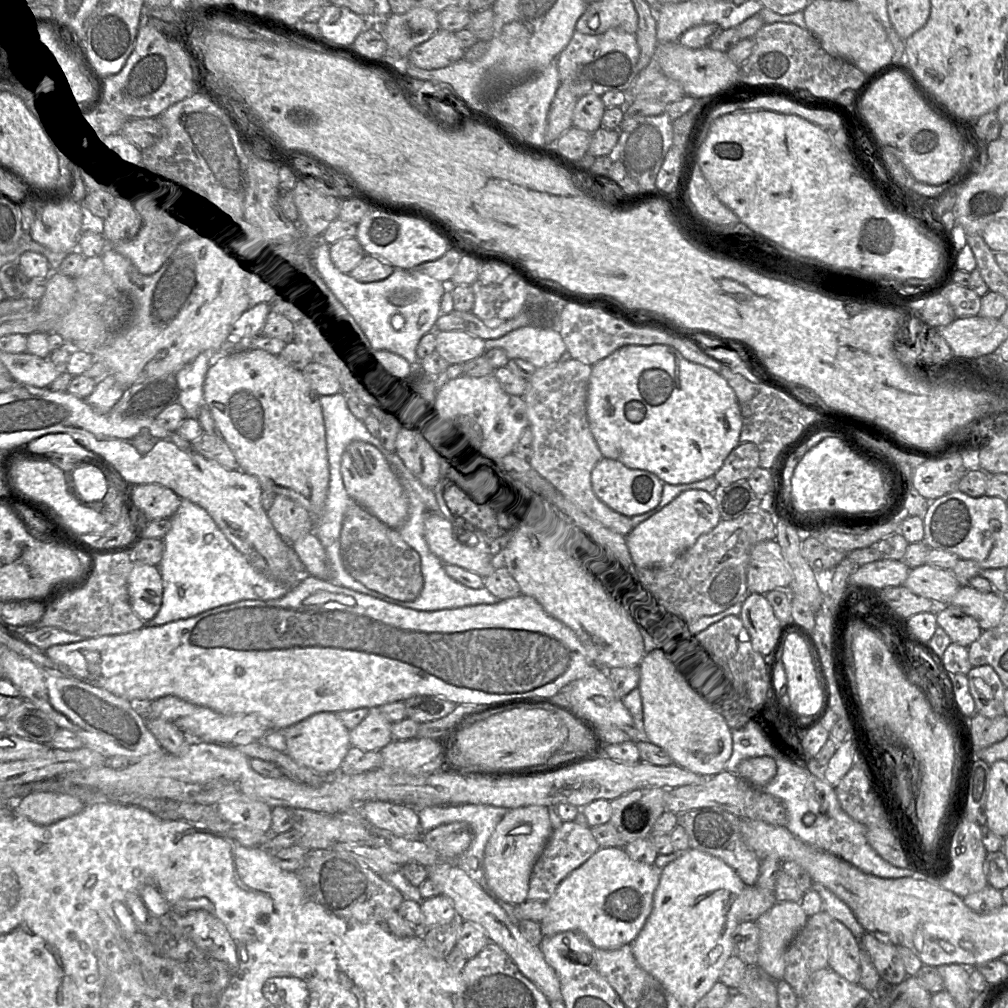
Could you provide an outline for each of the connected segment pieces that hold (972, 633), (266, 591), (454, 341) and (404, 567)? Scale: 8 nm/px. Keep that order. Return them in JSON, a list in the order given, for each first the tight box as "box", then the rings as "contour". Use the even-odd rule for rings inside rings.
[{"box":[936,604,982,647],"contour":[[[948,604],[936,612],[937,626],[950,637],[951,642],[968,647],[977,640],[982,632],[978,622],[965,614],[960,608]]]},{"box":[145,499,290,626],"contour":[[[182,499],[170,520],[171,529],[163,539],[164,552],[158,565],[163,580],[162,605],[153,619],[145,621],[145,626],[191,618],[242,600],[276,600],[290,591],[289,586],[255,570],[199,505]]]},{"box":[436,331,485,365],"contour":[[[463,331],[436,332],[436,350],[450,365],[465,364],[484,355],[485,340]]]},{"box":[340,501,424,601],"contour":[[[356,501],[344,514],[340,535],[340,557],[349,575],[367,588],[400,601],[414,601],[421,594],[424,578],[419,554],[393,529]]]}]

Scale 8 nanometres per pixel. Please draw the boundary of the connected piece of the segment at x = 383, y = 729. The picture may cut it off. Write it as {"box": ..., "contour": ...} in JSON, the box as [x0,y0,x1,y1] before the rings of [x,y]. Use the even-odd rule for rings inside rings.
{"box":[350,709,392,751],"contour":[[[370,709],[368,715],[350,730],[351,745],[363,751],[379,751],[392,740],[392,723],[377,709]]]}

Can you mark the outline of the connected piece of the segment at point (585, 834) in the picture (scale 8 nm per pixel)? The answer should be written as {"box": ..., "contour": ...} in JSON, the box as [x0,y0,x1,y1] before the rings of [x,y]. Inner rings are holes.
{"box":[527,821,599,902],"contour":[[[574,821],[563,822],[560,827],[554,829],[543,852],[533,866],[527,900],[547,902],[561,881],[587,861],[599,848],[590,827],[583,827]]]}

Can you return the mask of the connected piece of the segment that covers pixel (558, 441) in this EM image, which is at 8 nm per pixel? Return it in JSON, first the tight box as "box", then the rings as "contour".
{"box":[522,358,653,537],"contour":[[[571,358],[564,363],[555,362],[536,368],[527,380],[522,397],[527,407],[528,428],[533,433],[529,464],[573,513],[599,528],[626,537],[635,528],[633,524],[649,518],[653,509],[627,517],[608,508],[592,490],[591,472],[603,456],[591,433],[587,417],[591,371],[592,366]]]}

